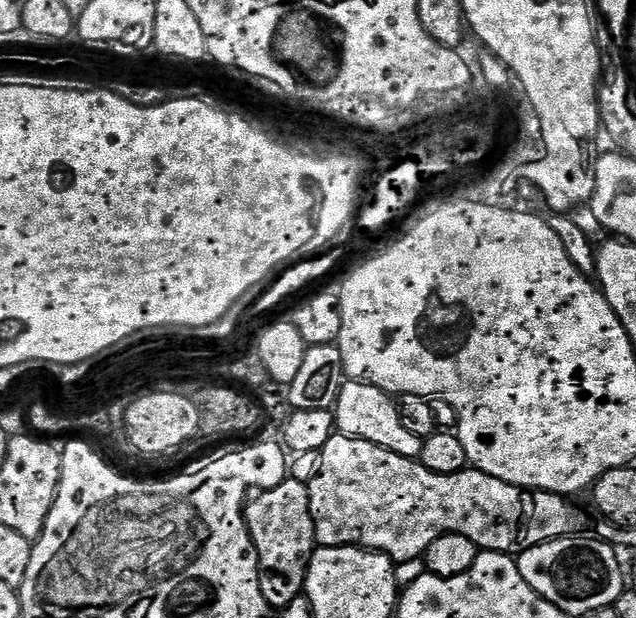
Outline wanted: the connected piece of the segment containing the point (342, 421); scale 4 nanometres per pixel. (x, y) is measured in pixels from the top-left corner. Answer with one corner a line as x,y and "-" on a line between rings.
343,381
342,391
333,412
337,433
380,444
380,448
388,448
388,452
396,452
396,456
415,460
420,458
423,438
416,436
416,432
410,431
404,424
399,403
386,391
367,382

